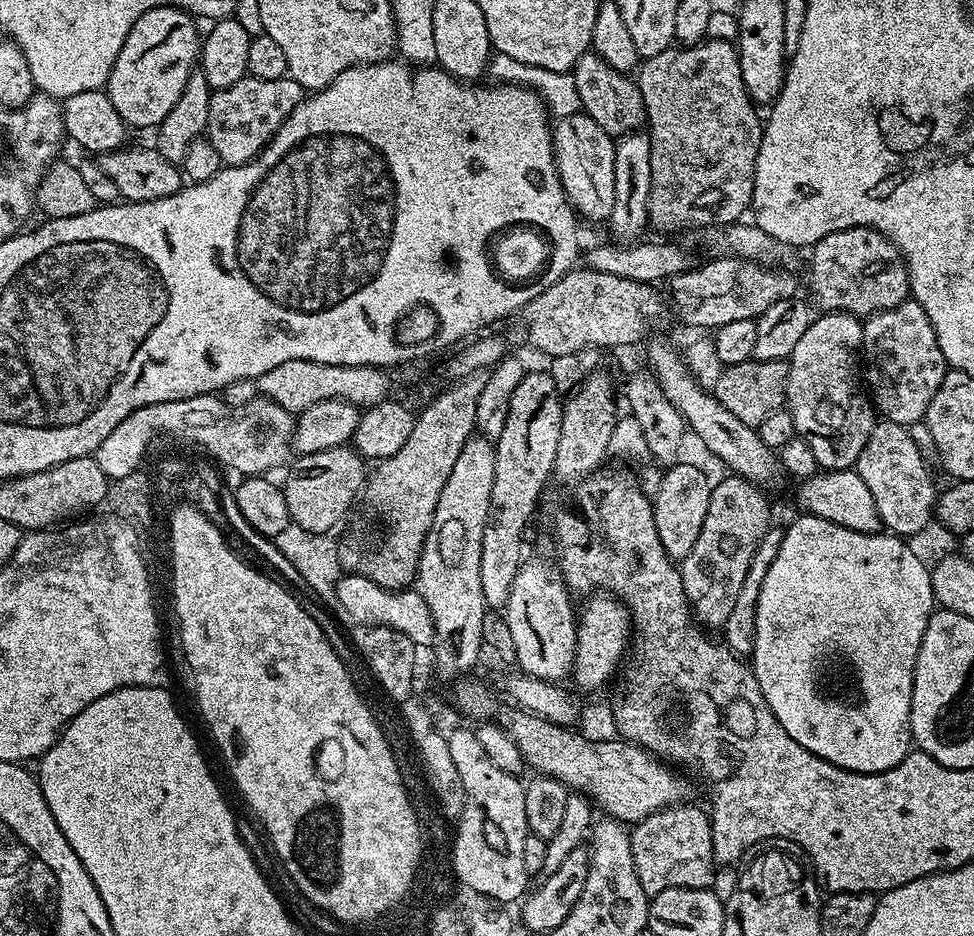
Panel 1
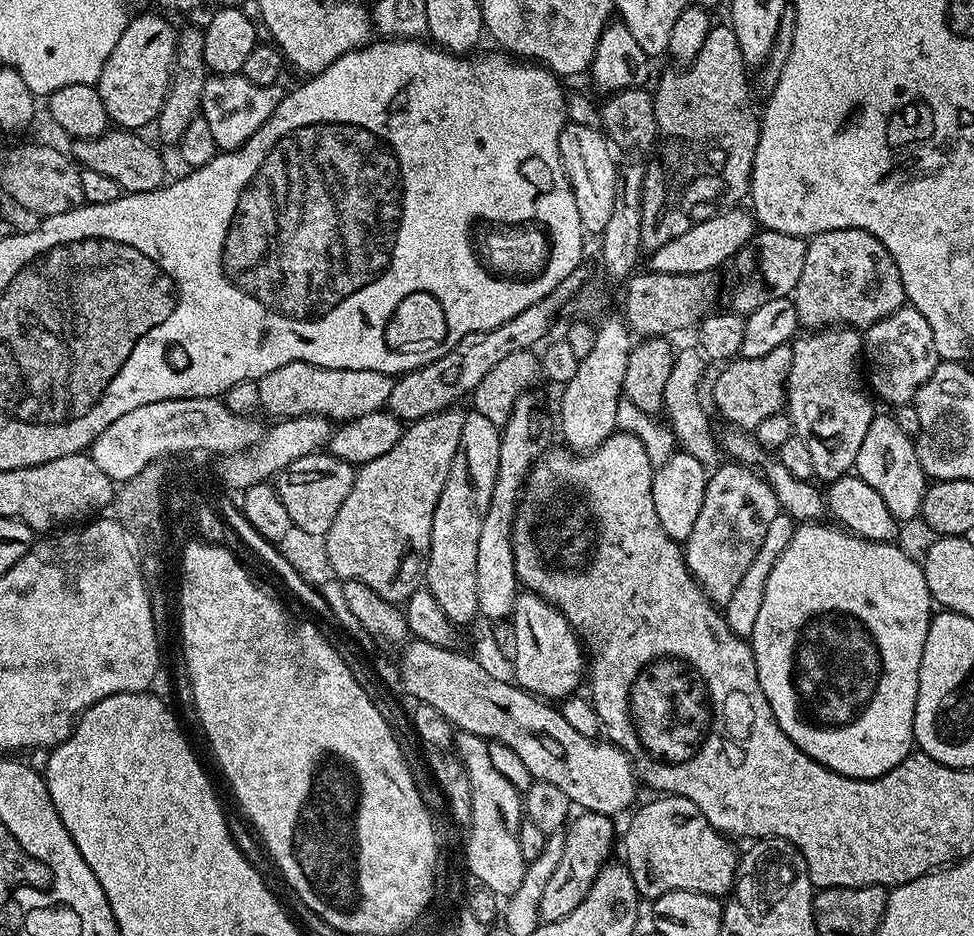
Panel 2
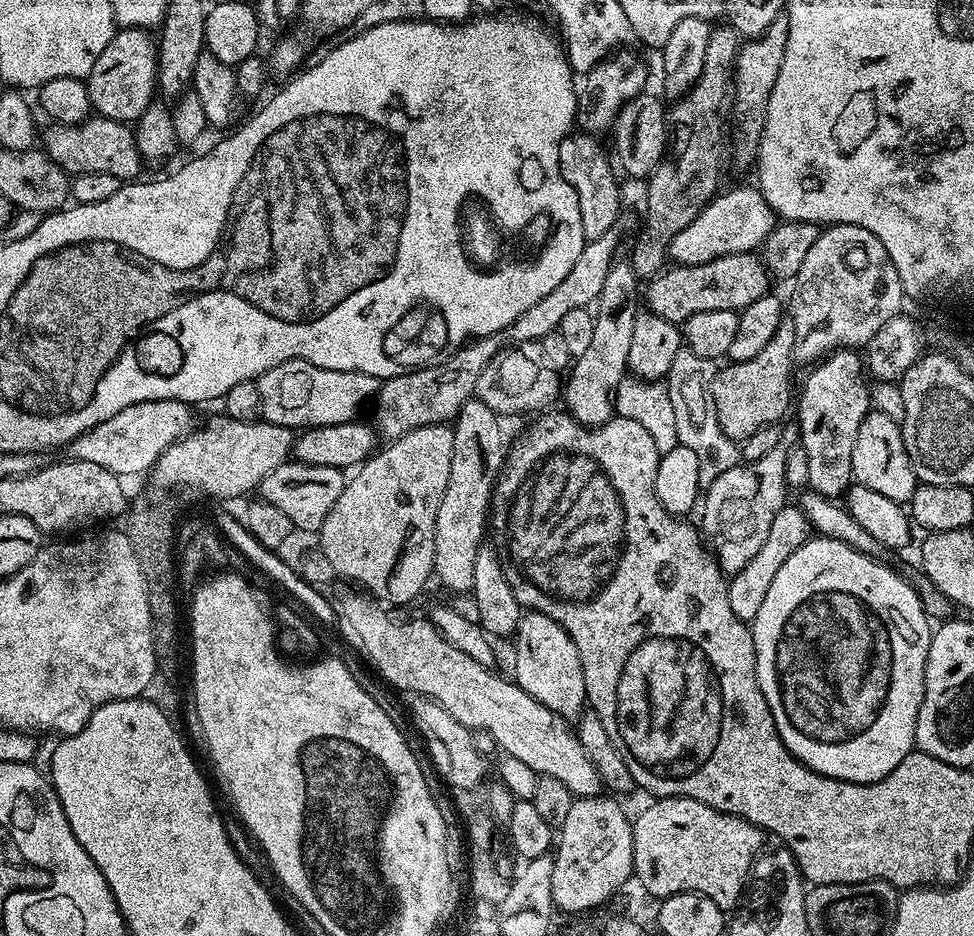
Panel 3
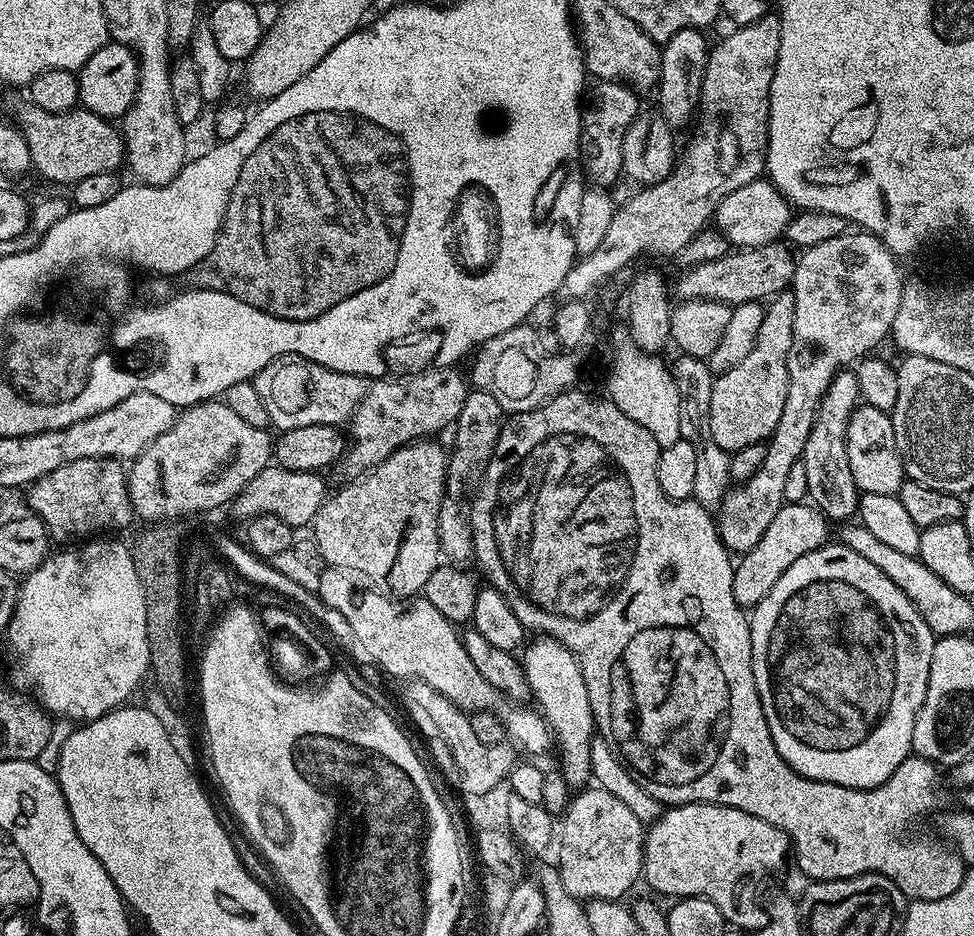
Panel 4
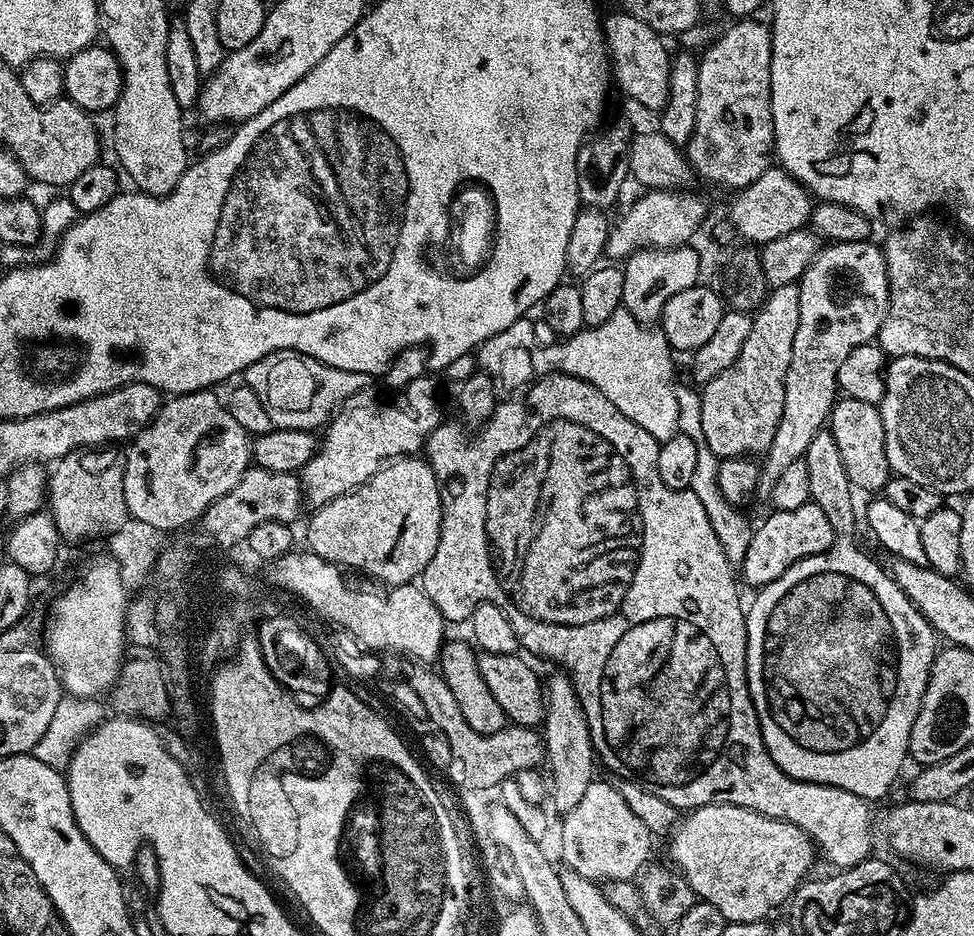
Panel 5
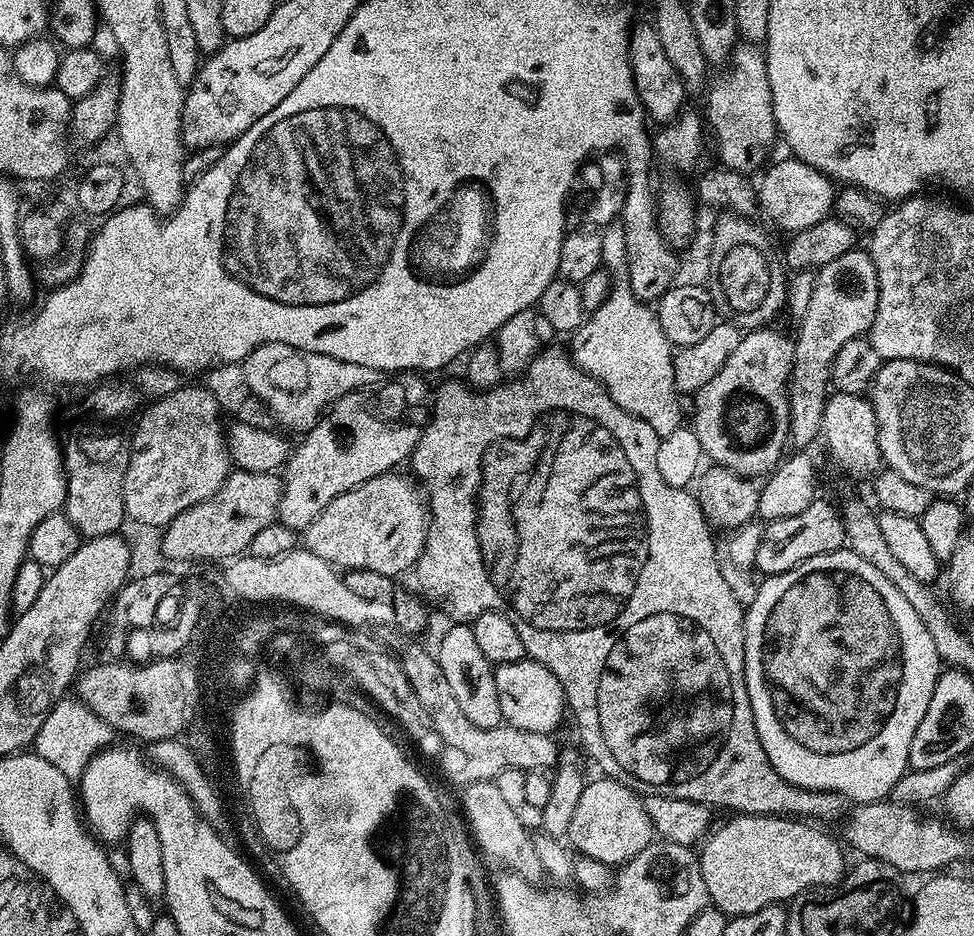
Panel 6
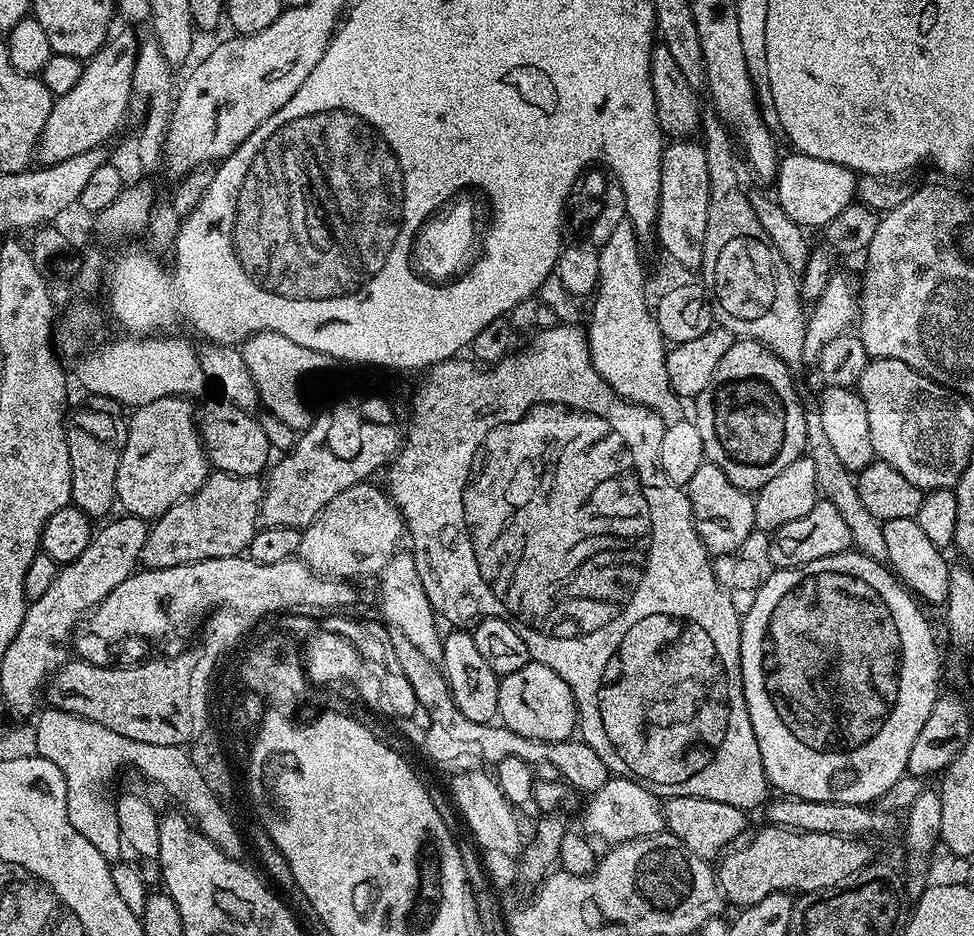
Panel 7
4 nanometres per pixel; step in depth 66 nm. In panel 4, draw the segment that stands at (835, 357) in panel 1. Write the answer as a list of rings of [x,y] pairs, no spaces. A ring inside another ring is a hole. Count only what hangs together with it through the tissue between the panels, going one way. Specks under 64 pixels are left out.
[[[850,370],[838,372],[820,400],[814,426],[811,427],[800,459],[800,463],[806,468],[807,497],[832,522],[849,521],[859,511],[860,491],[851,473],[845,442],[849,414],[858,406],[859,397],[855,373]]]

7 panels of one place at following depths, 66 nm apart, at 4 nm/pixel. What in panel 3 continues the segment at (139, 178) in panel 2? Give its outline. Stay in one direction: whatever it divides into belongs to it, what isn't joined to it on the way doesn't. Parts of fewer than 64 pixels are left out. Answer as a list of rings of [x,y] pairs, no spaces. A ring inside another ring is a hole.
[[[93,115],[80,124],[52,124],[49,132],[42,136],[42,144],[48,156],[55,164],[72,176],[78,174],[114,174],[122,182],[132,182],[137,179],[142,165],[142,157],[136,145],[136,133],[125,121],[107,120],[104,116]]]

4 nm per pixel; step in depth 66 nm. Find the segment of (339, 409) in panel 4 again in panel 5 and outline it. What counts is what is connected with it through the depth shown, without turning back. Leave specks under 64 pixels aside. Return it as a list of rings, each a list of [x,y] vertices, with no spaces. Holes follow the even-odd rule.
[[[278,350],[266,354],[243,372],[242,380],[265,404],[276,428],[306,430],[307,432],[323,429],[351,396],[358,394],[370,384],[370,377],[366,374],[354,370],[338,370],[334,366],[315,360],[313,356],[294,350]]]

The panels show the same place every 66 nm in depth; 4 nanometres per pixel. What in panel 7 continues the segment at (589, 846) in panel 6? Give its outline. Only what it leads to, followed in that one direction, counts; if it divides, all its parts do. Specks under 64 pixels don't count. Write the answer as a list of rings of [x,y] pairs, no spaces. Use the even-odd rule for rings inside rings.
[[[626,776],[609,778],[597,792],[591,793],[589,800],[592,801],[584,808],[584,824],[608,846],[665,831],[661,797],[655,796],[649,788],[643,788],[636,780],[629,780]]]

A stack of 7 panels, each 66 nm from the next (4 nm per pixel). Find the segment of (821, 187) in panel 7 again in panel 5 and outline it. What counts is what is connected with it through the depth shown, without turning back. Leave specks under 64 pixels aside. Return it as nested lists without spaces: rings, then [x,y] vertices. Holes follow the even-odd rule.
[[[779,166],[768,167],[756,181],[739,189],[735,196],[732,224],[748,239],[745,241],[756,246],[769,244],[774,238],[782,238],[782,234],[790,234],[805,227],[812,215],[813,201],[808,189],[799,184],[785,168]]]

